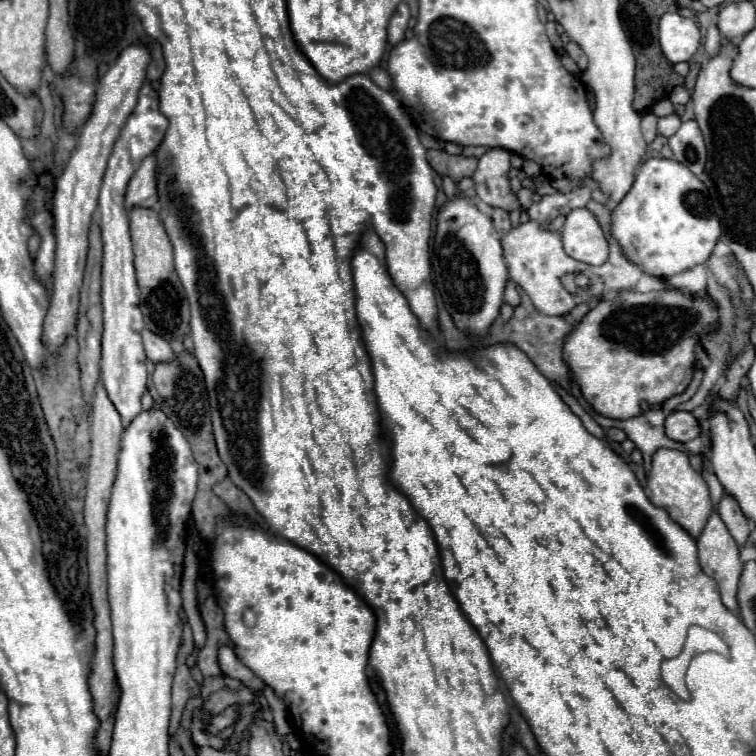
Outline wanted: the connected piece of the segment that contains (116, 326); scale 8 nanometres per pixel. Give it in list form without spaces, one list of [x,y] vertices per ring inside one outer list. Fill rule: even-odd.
[[[146,81],[140,89],[138,103],[130,113],[126,125],[120,131],[118,141],[110,153],[104,181],[98,197],[98,223],[102,229],[104,241],[104,259],[102,259],[102,309],[104,309],[104,331],[102,331],[102,361],[100,361],[100,379],[104,383],[106,395],[122,417],[122,423],[128,425],[136,415],[142,413],[142,395],[146,393],[146,355],[142,349],[142,329],[144,319],[138,307],[138,285],[134,275],[134,253],[128,233],[128,213],[124,207],[124,195],[130,177],[138,169],[138,165],[156,151],[162,143],[164,133],[168,129],[168,119],[160,113],[158,93],[150,81]]]

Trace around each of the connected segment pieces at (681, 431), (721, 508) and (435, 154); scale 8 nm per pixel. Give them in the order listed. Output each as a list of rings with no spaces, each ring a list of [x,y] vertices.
[[[674,411],[666,419],[666,435],[674,441],[688,443],[700,435],[700,423],[688,411]]]
[[[722,495],[720,503],[718,503],[718,513],[720,513],[722,521],[726,523],[728,531],[732,533],[732,537],[736,539],[736,543],[742,547],[744,541],[748,539],[750,525],[748,525],[748,519],[744,517],[744,513],[740,511],[740,505],[736,503],[736,499],[732,495]]]
[[[428,151],[428,163],[432,169],[440,175],[448,175],[454,181],[460,177],[472,177],[478,159],[476,157],[464,157],[464,155],[448,155],[446,151]]]

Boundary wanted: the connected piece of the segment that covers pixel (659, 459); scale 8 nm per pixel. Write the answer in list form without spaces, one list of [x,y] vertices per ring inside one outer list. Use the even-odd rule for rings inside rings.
[[[658,449],[652,455],[652,471],[648,475],[646,495],[656,507],[666,509],[668,515],[680,527],[684,527],[692,537],[698,537],[698,533],[702,533],[702,525],[706,525],[706,521],[714,509],[706,481],[702,479],[702,475],[698,471],[694,471],[690,467],[688,455],[682,451],[676,451],[676,449]]]

